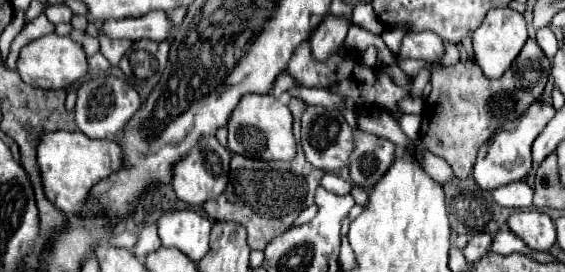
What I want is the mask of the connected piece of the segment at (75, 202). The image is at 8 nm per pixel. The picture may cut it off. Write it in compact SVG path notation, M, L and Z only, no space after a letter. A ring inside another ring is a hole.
M53 131L43 135L43 141L37 149L37 161L43 177L45 197L65 215L79 217L87 211L87 201L91 197L93 185L123 165L123 151L115 141L91 141L79 131Z

